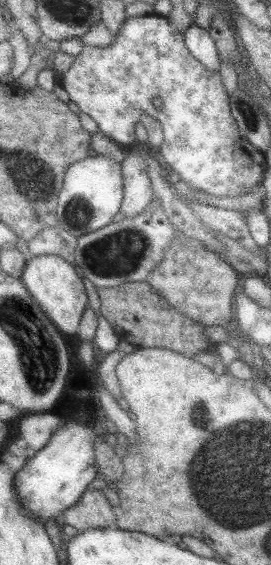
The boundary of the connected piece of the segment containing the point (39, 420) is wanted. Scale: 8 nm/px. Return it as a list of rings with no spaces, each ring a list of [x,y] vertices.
[[[32,413],[21,418],[19,424],[21,440],[29,447],[29,451],[39,451],[51,437],[51,433],[59,426],[61,421],[53,413]]]

